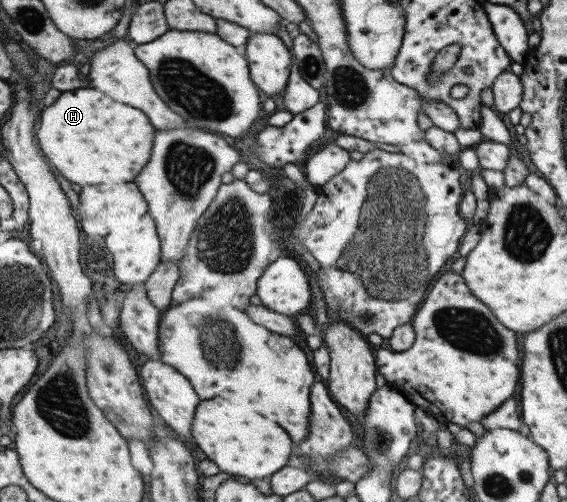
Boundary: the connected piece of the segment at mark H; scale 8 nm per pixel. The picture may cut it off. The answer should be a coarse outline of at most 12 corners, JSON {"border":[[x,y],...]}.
{"border":[[92,87],[39,114],[39,142],[75,184],[131,182],[155,128]]}

